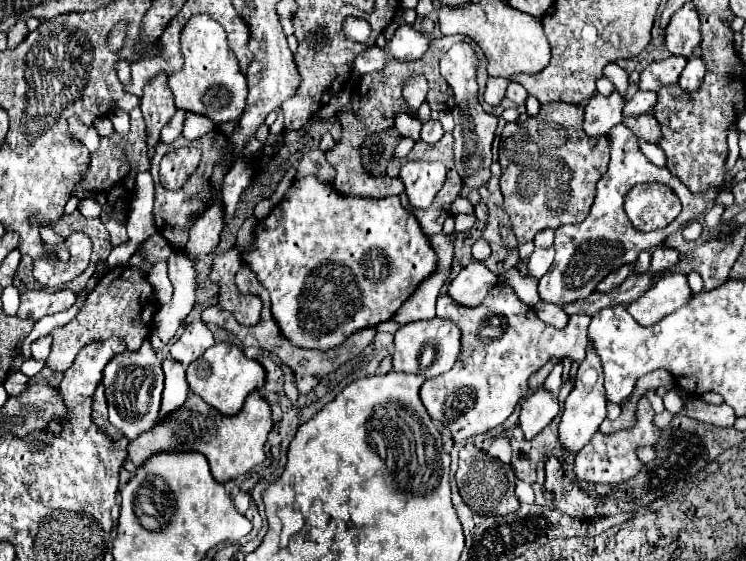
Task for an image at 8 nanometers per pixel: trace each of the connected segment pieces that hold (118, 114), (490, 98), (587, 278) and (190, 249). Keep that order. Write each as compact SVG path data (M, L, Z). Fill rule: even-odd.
M114 109L110 113L110 121L114 123L114 129L116 129L116 133L120 137L128 137L128 133L130 133L130 117L128 117L128 113L124 113L122 109Z
M490 77L486 91L484 91L484 99L488 105L497 106L501 103L502 97L506 93L506 79L498 79L498 77Z
M620 123L614 129L610 129L608 139L610 139L612 159L610 159L608 173L602 177L602 181L598 181L596 199L590 209L590 215L578 225L562 225L556 229L556 239L554 239L556 259L554 259L552 267L548 269L548 273L538 281L538 295L546 303L566 305L566 303L586 299L590 293L594 293L594 289L596 289L598 281L602 281L602 277L606 277L608 273L612 273L614 269L618 269L622 265L636 263L636 259L642 251L664 245L664 241L672 233L680 231L690 221L704 215L706 209L712 205L712 201L718 195L718 187L714 187L714 185L702 193L690 193L690 189L686 189L686 185L682 185L682 181L678 177L674 177L668 169L660 169L654 163L650 163L646 159L646 155L640 151L638 139L634 137L634 133L630 133L630 129L626 129L626 125ZM644 181L658 181L662 185L668 185L682 203L680 215L670 225L656 229L656 231L634 229L634 225L630 225L630 219L626 217L626 211L624 211L626 193L636 183L644 183Z
M214 203L202 219L198 219L190 229L190 239L186 243L184 255L190 261L208 257L220 243L220 233L224 229L224 215L220 203Z

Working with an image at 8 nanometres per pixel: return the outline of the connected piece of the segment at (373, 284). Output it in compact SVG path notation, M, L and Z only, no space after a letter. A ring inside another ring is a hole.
M312 175L302 177L300 181L296 181L290 187L290 191L286 193L286 199L278 207L274 207L274 211L264 221L258 223L258 227L256 227L256 243L254 243L252 249L254 251L250 251L246 257L242 255L242 259L246 259L246 263L256 271L258 281L268 289L270 299L272 299L272 313L274 313L274 319L278 321L278 327L282 329L282 335L292 345L306 347L306 349L320 349L320 351L326 351L330 347L338 347L346 337L350 337L352 333L356 333L356 331L360 331L364 327L376 327L378 323L392 319L394 313L398 311L398 307L416 291L420 281L424 281L428 275L432 275L436 271L436 253L430 247L428 237L422 233L414 213L400 203L400 197L362 199L362 197L340 195L332 185L326 185L326 183L318 181Z

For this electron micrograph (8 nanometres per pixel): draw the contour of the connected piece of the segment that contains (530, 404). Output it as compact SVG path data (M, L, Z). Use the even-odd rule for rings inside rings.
M540 387L530 397L526 397L518 419L518 425L524 431L524 437L534 439L558 415L558 411L560 409L558 409L556 397L544 387Z

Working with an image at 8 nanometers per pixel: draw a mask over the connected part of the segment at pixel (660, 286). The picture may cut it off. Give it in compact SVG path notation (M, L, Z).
M684 273L662 275L638 301L628 305L628 313L644 327L658 323L694 297Z

